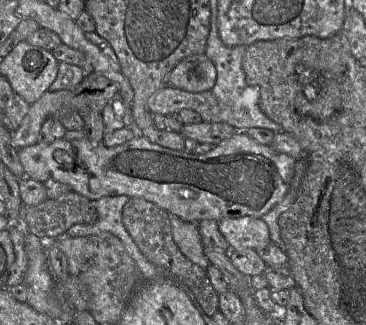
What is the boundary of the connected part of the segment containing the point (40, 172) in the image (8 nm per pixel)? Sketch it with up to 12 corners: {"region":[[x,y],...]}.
{"region":[[137,132],[18,149],[25,177],[189,222],[261,218],[297,160],[235,133],[205,154]]}

